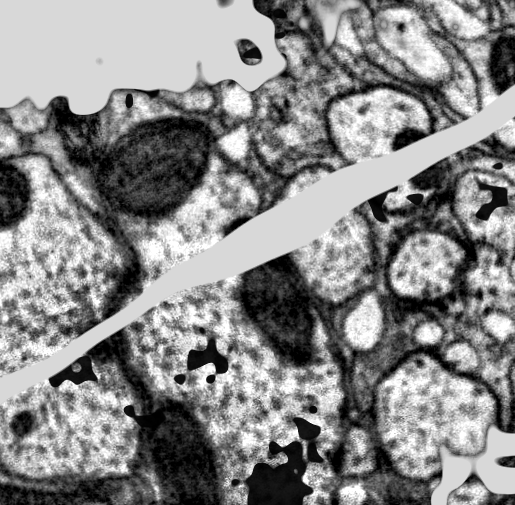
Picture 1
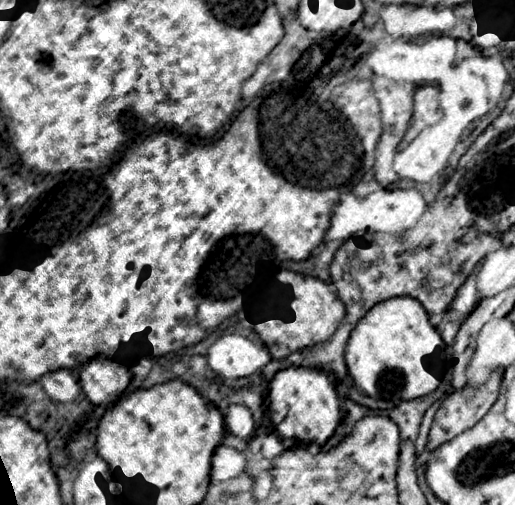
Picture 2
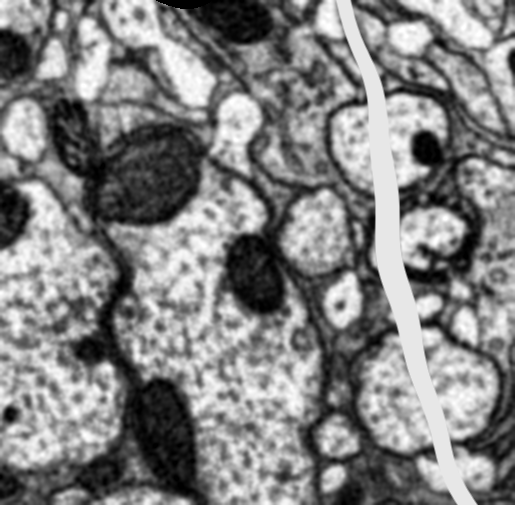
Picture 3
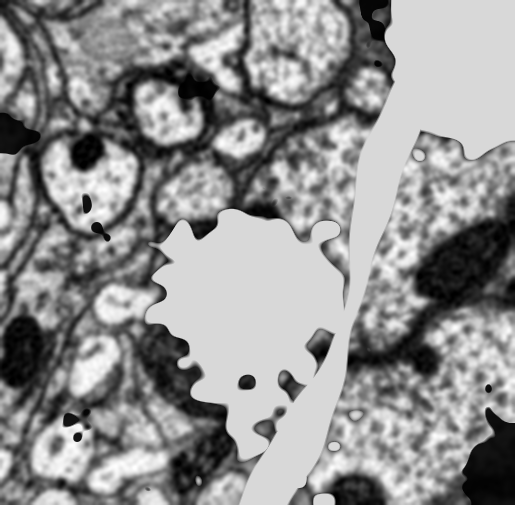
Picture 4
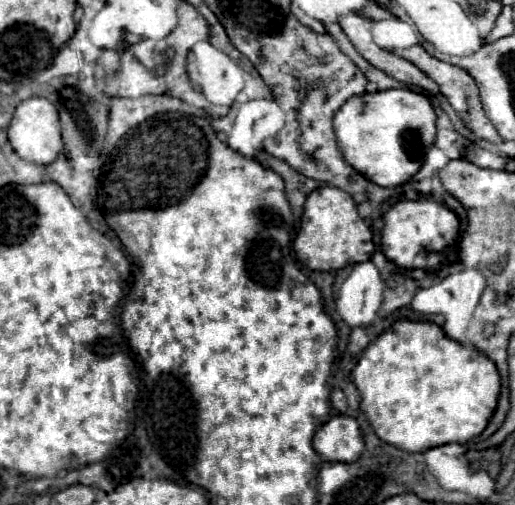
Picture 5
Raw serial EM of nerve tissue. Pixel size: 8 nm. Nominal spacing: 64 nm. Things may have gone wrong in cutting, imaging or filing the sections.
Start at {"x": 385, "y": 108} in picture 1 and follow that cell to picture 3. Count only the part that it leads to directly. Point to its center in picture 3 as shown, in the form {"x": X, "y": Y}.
{"x": 397, "y": 139}

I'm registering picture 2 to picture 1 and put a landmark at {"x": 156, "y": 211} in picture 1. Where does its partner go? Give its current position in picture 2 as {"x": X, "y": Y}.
{"x": 260, "y": 156}

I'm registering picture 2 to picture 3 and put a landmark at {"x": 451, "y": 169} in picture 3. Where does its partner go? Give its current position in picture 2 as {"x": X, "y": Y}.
{"x": 379, "y": 408}

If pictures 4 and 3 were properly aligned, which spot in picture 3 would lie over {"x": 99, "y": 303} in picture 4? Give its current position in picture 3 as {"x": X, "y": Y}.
{"x": 250, "y": 105}

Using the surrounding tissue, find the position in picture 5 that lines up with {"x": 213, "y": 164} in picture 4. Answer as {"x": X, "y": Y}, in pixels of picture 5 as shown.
{"x": 348, "y": 258}

